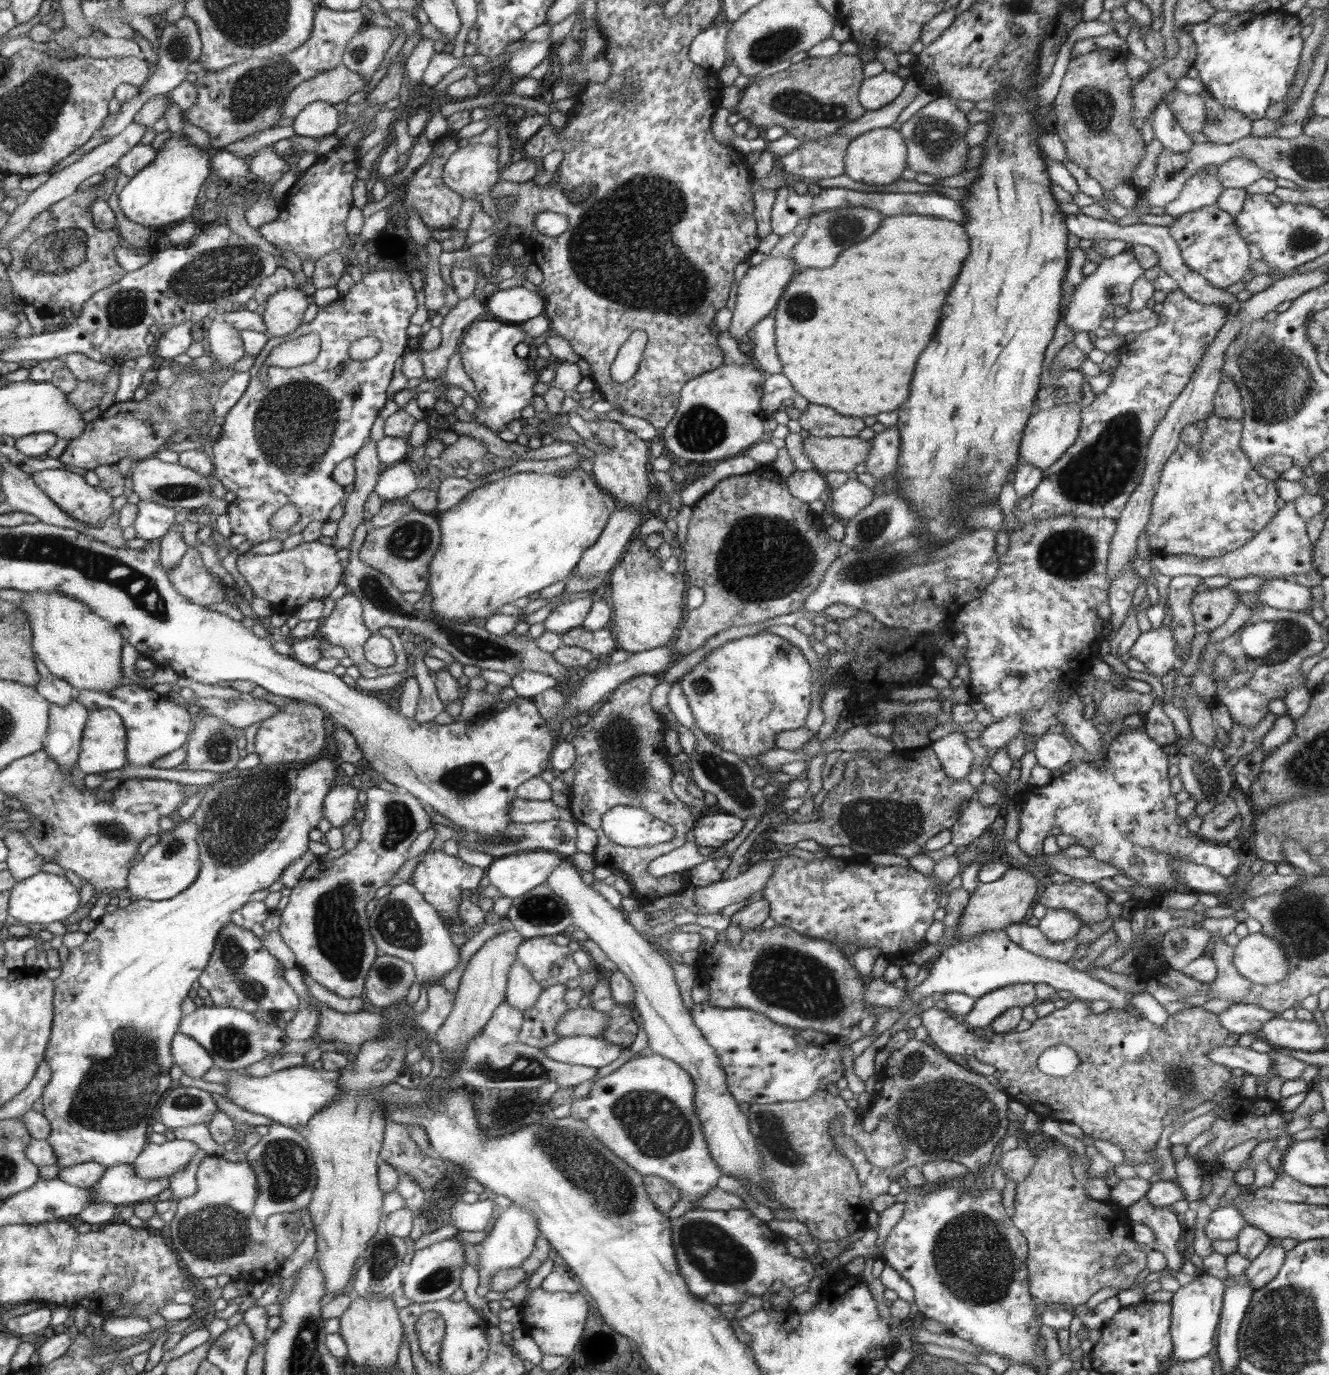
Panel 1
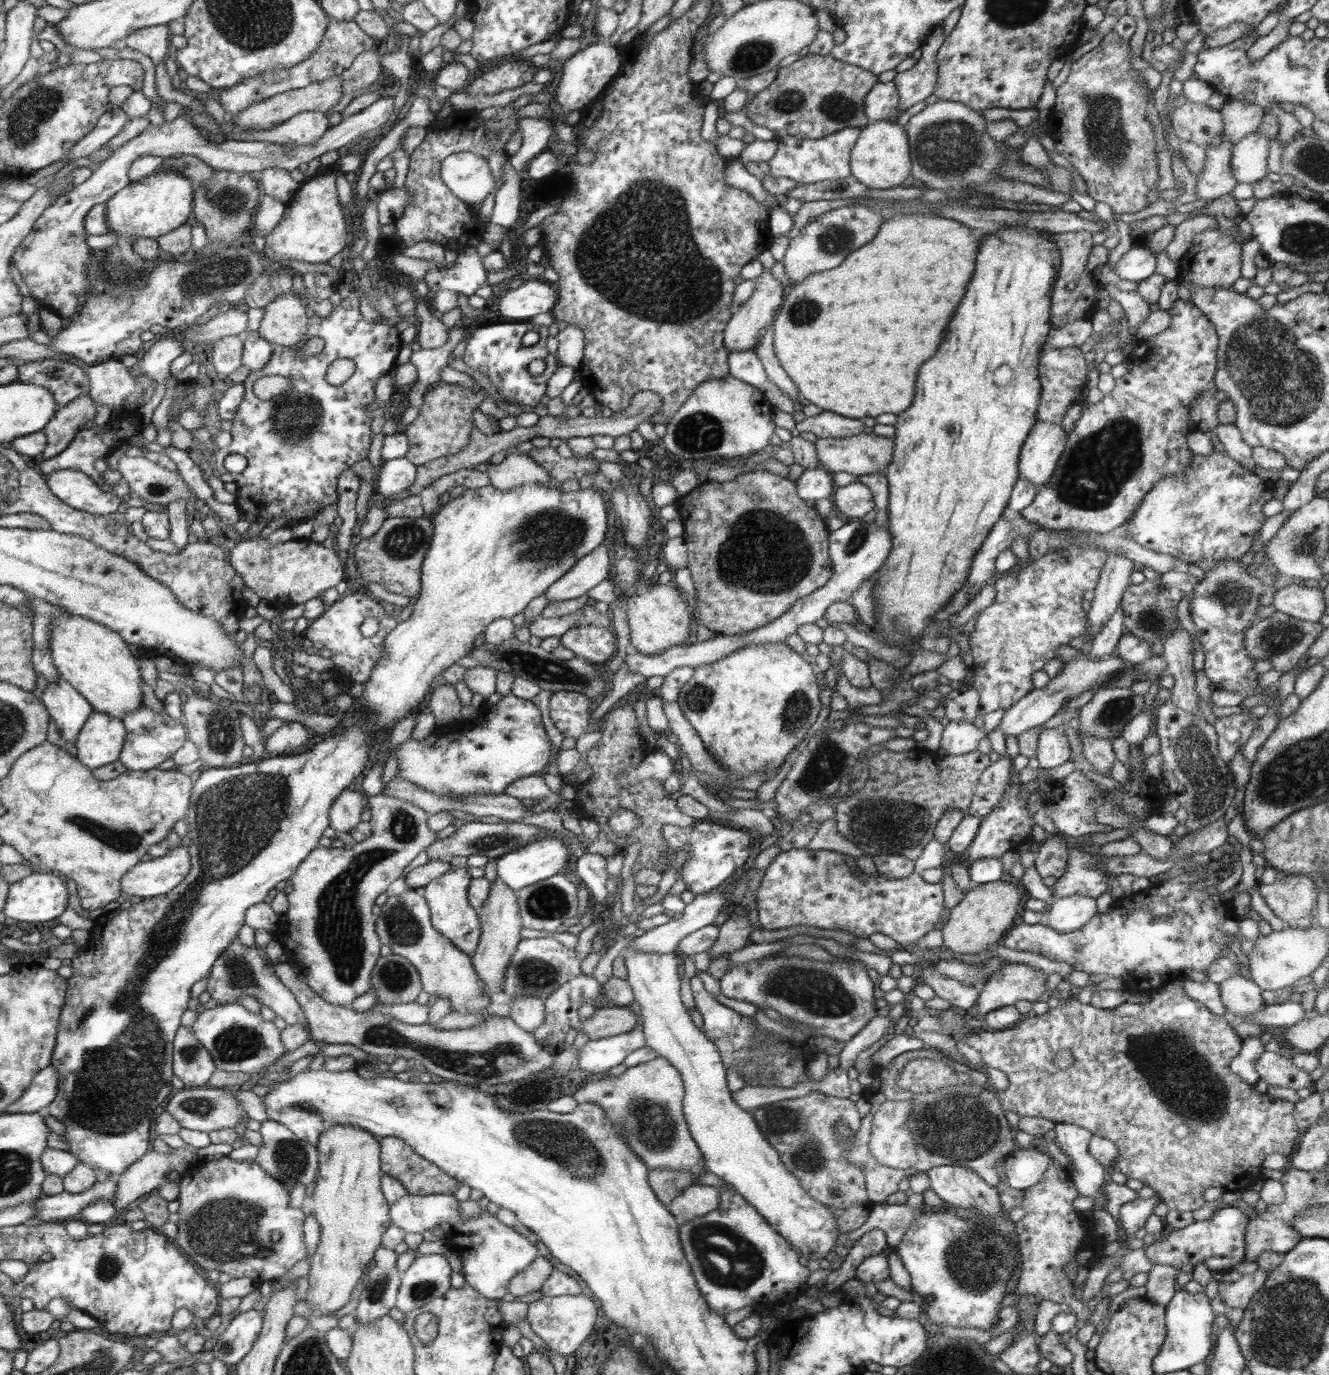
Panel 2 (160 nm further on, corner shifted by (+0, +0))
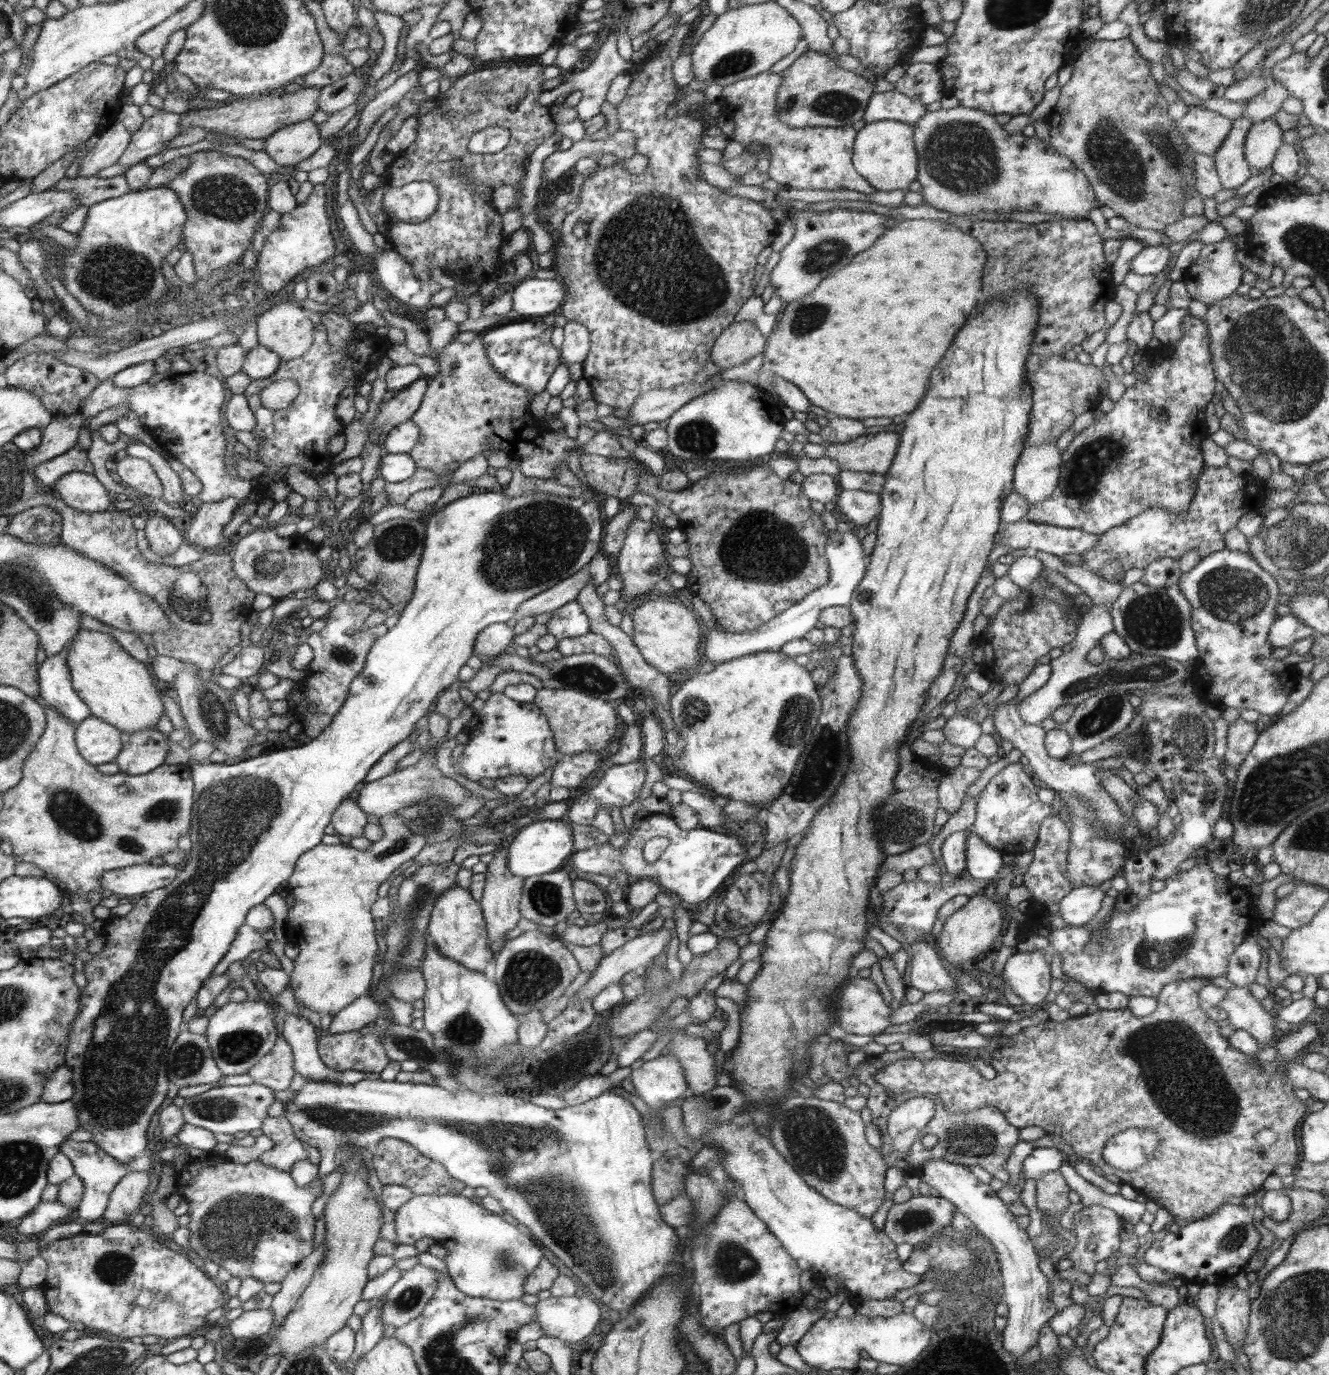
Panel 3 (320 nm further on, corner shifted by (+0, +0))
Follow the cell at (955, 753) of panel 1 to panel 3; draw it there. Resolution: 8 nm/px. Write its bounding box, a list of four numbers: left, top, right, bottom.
[941,714,983,749]

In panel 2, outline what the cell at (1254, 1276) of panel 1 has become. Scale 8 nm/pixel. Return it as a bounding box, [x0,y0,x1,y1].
[1218,1268,1268,1308]

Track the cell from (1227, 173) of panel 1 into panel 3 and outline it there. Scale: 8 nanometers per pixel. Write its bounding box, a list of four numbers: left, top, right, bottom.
[1245,117,1284,168]

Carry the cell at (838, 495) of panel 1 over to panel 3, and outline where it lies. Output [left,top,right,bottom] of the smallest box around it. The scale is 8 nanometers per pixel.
[833,489,881,528]

